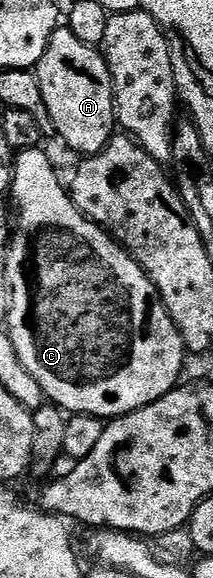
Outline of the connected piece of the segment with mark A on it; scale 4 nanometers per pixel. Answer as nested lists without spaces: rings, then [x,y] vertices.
[[[56,28],[45,48],[45,56],[41,56],[37,73],[51,126],[59,133],[60,140],[69,149],[76,150],[79,156],[104,150],[117,133],[117,123],[113,80],[102,53],[77,40],[71,30]]]

